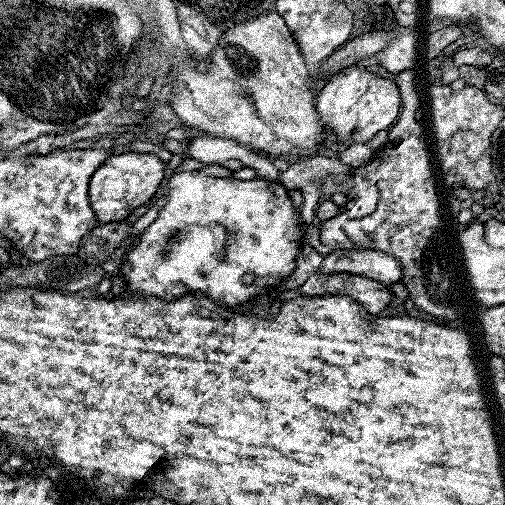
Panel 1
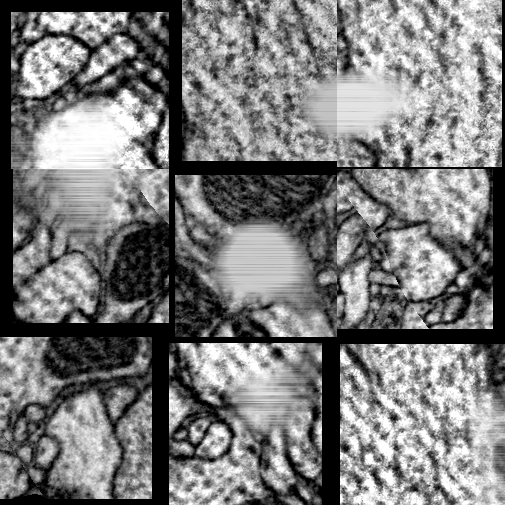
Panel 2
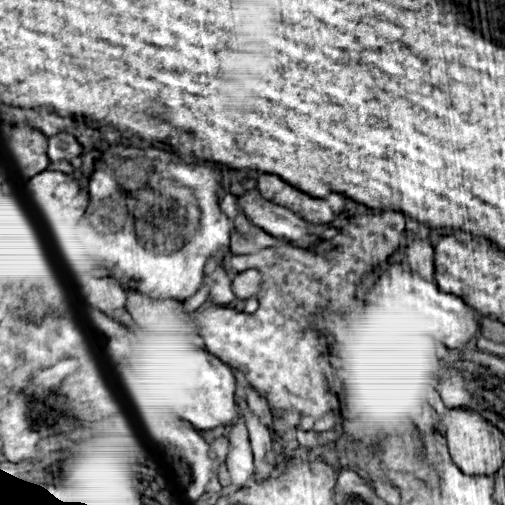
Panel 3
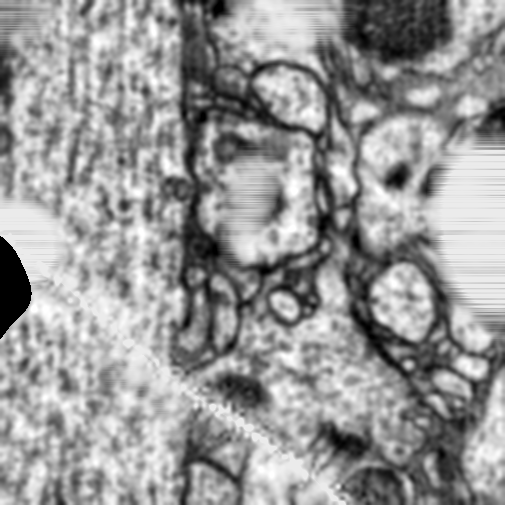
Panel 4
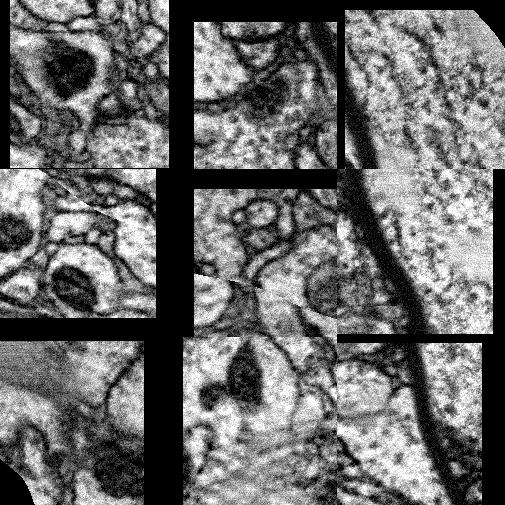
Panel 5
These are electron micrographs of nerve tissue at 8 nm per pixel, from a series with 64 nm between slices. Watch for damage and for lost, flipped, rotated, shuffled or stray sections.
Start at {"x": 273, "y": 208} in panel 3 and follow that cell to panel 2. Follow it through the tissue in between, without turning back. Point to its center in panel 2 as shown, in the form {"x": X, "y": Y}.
{"x": 275, "y": 468}

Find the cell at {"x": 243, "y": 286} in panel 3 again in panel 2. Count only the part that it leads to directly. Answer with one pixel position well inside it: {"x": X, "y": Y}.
{"x": 217, "y": 438}

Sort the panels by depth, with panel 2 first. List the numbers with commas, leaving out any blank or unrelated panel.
2, 1, 4, 5, 3

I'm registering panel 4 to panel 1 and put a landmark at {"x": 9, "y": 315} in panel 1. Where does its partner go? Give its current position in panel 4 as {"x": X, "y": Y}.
{"x": 146, "y": 15}

